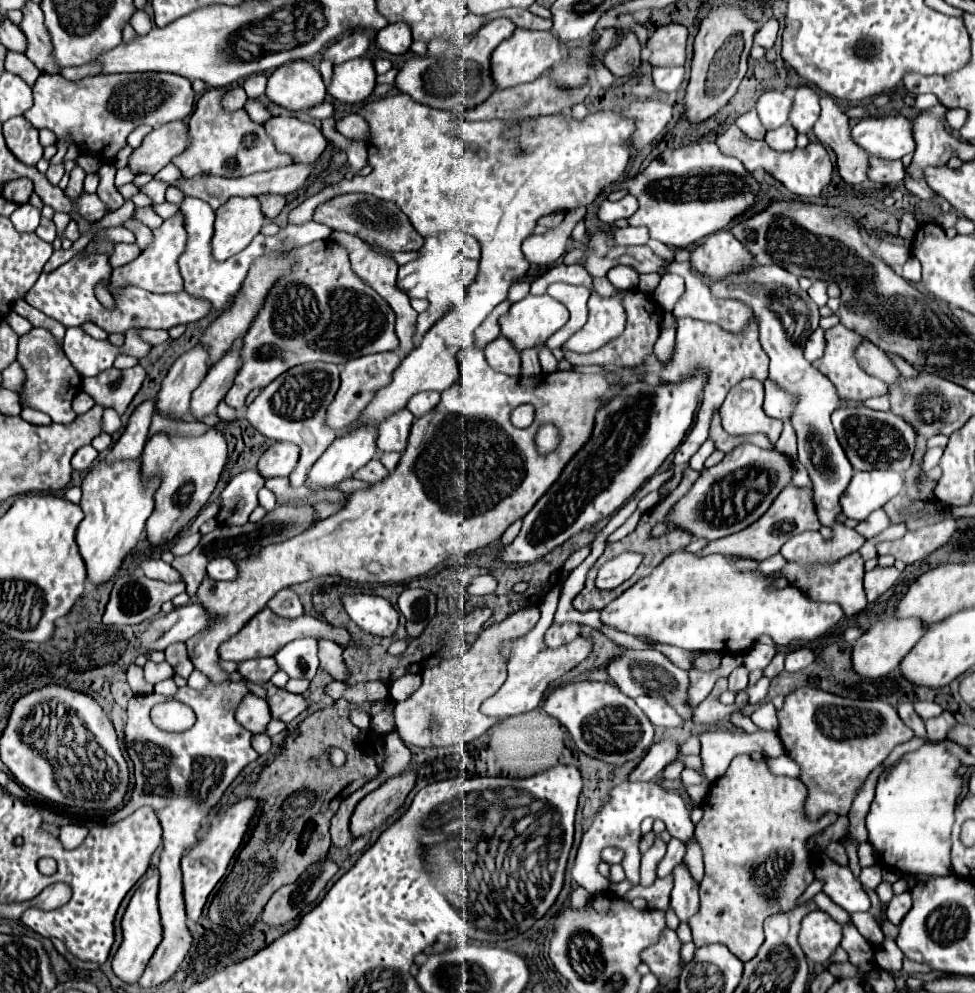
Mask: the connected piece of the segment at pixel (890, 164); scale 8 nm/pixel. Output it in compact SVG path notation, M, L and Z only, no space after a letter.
M870 155L870 167L868 167L868 179L874 183L898 183L904 179L904 165L902 161L888 161L876 155Z

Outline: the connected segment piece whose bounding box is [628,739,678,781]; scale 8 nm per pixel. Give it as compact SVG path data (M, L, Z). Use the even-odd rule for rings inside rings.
M670 739L654 743L650 751L644 755L644 759L636 765L636 769L628 775L628 781L652 781L664 771L668 763L674 761L676 751L676 743Z

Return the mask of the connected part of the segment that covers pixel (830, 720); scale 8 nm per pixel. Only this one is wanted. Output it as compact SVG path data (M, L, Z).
M800 687L800 689L788 693L784 699L784 707L780 711L776 711L776 717L778 717L776 733L784 745L784 751L790 759L794 759L798 763L800 779L808 787L810 797L806 801L806 811L810 817L820 817L826 811L834 811L838 815L848 815L850 805L852 805L856 793L860 791L860 787L864 785L866 777L870 775L870 771L876 769L890 755L890 751L896 745L906 743L914 737L914 733L910 733L910 729L906 729L906 725L902 725L902 719L898 717L898 713L892 705L878 701L878 699L856 703L854 699L838 697L838 695L826 693L816 687Z

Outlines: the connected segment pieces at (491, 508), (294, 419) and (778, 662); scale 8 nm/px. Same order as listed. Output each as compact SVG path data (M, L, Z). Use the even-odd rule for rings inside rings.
M462 349L458 353L458 367L460 363L462 373L452 387L442 391L442 399L432 411L426 433L424 421L412 425L408 447L398 467L390 473L388 481L352 493L346 505L336 515L326 519L326 531L322 531L320 527L312 527L298 537L292 537L284 543L266 545L256 555L234 561L238 567L238 577L234 581L214 581L206 577L200 583L198 601L220 619L210 629L188 639L186 645L194 667L200 669L210 681L222 683L228 679L228 673L222 671L218 665L218 645L238 633L248 623L248 619L262 611L280 589L326 575L338 575L342 579L352 579L360 583L402 583L426 575L442 561L444 566L450 562L451 567L462 566L468 553L498 541L516 519L522 519L536 505L536 501L554 485L554 481L558 481L566 463L578 453L578 449L588 443L600 399L610 393L610 385L602 373L580 373L578 379L576 371L556 371L536 377L512 377L516 379L516 395L532 395L532 399L528 401L512 401L506 399L506 387L502 393L502 381L506 385L506 377L510 375L490 369L490 365L486 365L482 349ZM522 403L534 405L536 417L530 427L516 429L510 423L510 411ZM544 423L556 423L562 433L560 447L548 455L540 455L532 443L532 435Z
M304 363L288 369L280 377L276 377L268 387L260 391L260 395L248 405L246 419L258 429L264 437L274 441L292 441L300 451L300 461L296 469L290 473L290 485L300 487L306 479L306 473L314 465L314 461L330 447L336 439L336 433L326 425L326 407L334 399L338 391L340 369L334 363Z
M780 651L780 653L770 661L770 665L764 669L764 675L766 675L768 679L772 679L778 671L784 669L784 659L786 659L786 655L788 655L788 651Z

